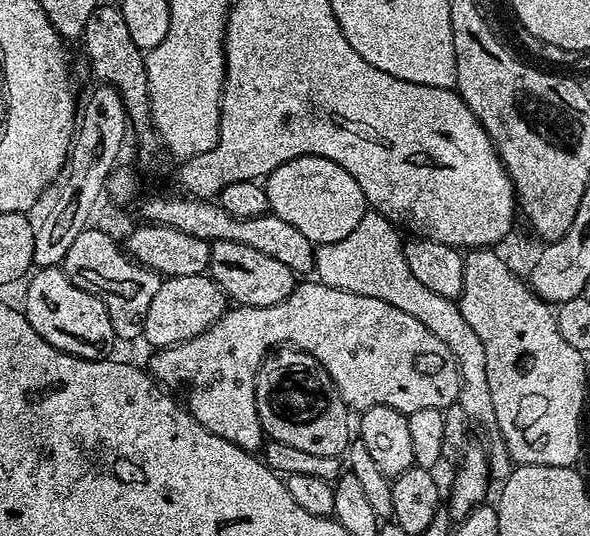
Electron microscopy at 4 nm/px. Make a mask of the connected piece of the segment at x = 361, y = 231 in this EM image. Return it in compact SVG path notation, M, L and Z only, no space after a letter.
M368 210L364 218L360 218L360 226L356 226L356 230L348 234L348 238L317 245L313 275L317 283L324 286L332 286L336 290L352 294L364 294L368 298L380 298L380 302L388 302L388 306L396 306L396 310L412 314L416 322L428 326L428 330L432 330L432 334L436 334L436 338L440 338L440 342L448 346L462 379L457 402L467 415L469 423L482 431L481 443L484 445L491 477L498 482L506 480L512 471L512 461L492 410L492 394L488 390L484 366L484 346L481 345L480 338L476 338L476 330L472 330L472 326L464 322L457 303L448 298L440 298L440 294L432 294L432 290L427 290L416 279L416 274L408 270L408 262L404 262L402 249L404 240L398 235L399 229L388 218Z

